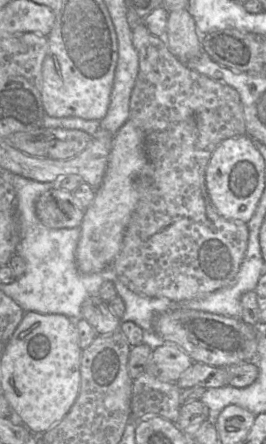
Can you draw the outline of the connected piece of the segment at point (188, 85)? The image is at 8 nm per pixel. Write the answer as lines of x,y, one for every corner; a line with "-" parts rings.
143,22
133,29
132,44
138,54
139,71
130,96
129,119
144,135
145,150
151,169
148,174
141,174
136,178
138,202
124,232
120,251
112,262
112,269
128,289
142,296
167,298
173,302
201,298
235,282
247,250
249,232
246,223
222,217
213,207
205,184
206,167
215,148
227,138
246,134
240,97
229,85
210,79
180,62
170,52
164,39
152,35

